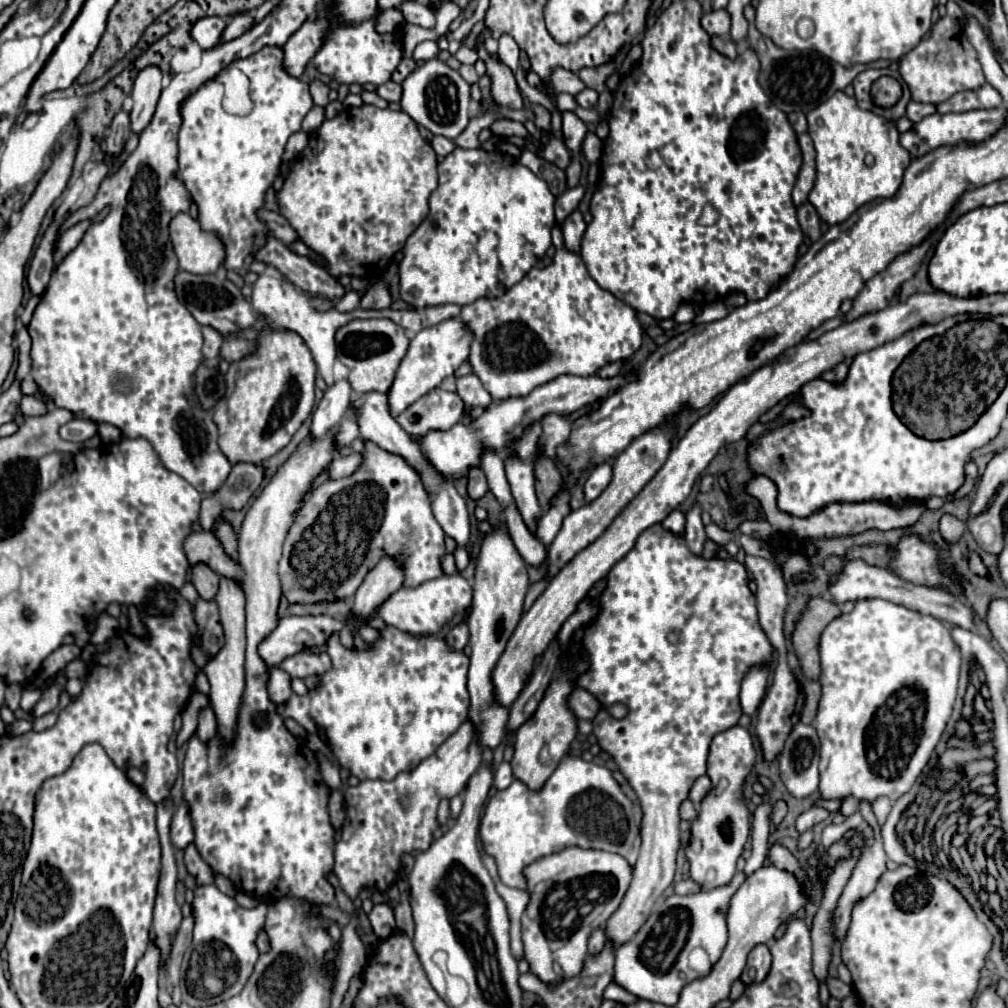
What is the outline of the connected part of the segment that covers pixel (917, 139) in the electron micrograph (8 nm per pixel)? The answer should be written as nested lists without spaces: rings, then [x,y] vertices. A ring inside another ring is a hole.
[[[976,109],[976,111],[964,111],[964,113],[934,113],[928,115],[926,119],[922,119],[920,123],[914,123],[912,129],[908,129],[906,133],[900,135],[900,145],[904,149],[910,151],[912,157],[922,157],[942,145],[954,145],[960,141],[984,141],[988,137],[992,137],[998,127],[1004,123],[1006,117],[1006,109]]]

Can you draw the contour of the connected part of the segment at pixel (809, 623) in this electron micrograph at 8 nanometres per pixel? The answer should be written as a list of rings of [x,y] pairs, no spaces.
[[[812,597],[794,627],[792,645],[796,649],[798,663],[808,679],[820,677],[818,641],[826,625],[836,617],[840,617],[840,609],[836,603],[826,601],[822,597]]]

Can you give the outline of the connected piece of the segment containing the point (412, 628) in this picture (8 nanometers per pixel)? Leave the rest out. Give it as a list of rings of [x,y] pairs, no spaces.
[[[460,573],[442,575],[426,581],[414,589],[398,589],[378,611],[378,615],[392,627],[410,633],[438,633],[454,615],[464,613],[472,605],[472,587]]]

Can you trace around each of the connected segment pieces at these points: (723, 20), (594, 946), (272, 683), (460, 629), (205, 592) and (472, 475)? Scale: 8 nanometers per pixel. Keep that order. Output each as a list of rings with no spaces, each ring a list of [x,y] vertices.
[[[718,9],[718,11],[710,11],[702,17],[702,27],[710,33],[710,35],[720,35],[720,37],[728,37],[730,35],[730,15],[726,9]]]
[[[600,927],[600,929],[596,929],[596,931],[592,933],[590,943],[588,943],[588,951],[590,951],[592,955],[598,955],[598,951],[602,951],[604,943],[606,943],[606,935],[604,935],[604,927]]]
[[[274,667],[272,673],[270,673],[270,681],[268,681],[268,693],[270,693],[270,699],[278,705],[286,703],[292,695],[292,687],[290,687],[290,681],[292,677],[282,671],[280,667]]]
[[[458,623],[456,627],[452,627],[448,633],[446,633],[446,643],[450,643],[450,647],[454,647],[454,651],[462,651],[464,645],[468,643],[468,627],[466,623]]]
[[[196,563],[190,567],[190,581],[198,589],[198,595],[204,599],[214,599],[218,593],[220,575],[206,567],[206,563]]]
[[[472,467],[470,473],[468,473],[468,493],[472,499],[480,499],[484,493],[488,491],[488,481],[486,481],[486,475],[480,467]]]

